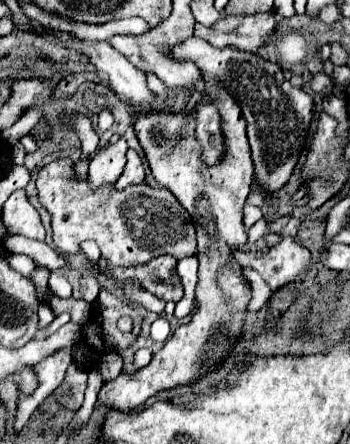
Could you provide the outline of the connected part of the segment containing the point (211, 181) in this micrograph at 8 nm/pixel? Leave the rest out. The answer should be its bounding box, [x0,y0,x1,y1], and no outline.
[101,89,255,413]

